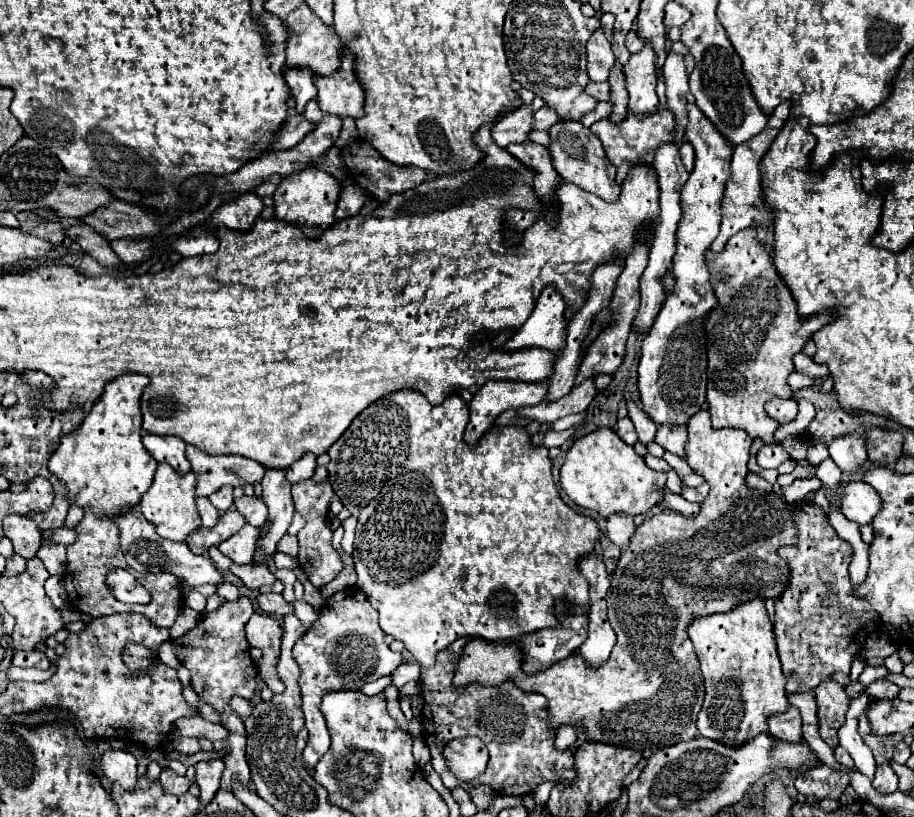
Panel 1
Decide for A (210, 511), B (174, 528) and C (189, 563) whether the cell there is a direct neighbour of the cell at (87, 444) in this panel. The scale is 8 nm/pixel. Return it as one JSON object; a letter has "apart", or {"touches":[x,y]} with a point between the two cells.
{"A":"apart","B":{"touches":[149,485]},"C":{"touches":[125,509]}}

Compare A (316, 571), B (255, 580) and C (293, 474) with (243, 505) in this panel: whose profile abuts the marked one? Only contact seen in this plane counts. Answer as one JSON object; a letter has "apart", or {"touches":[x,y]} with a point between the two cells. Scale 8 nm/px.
{"A":"apart","B":"apart","C":"apart"}

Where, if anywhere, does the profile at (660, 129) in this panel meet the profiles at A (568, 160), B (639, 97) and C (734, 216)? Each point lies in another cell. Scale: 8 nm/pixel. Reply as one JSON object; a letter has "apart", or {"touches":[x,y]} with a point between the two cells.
{"A":{"touches":[605,155]},"B":{"touches":[644,116]},"C":"apart"}

